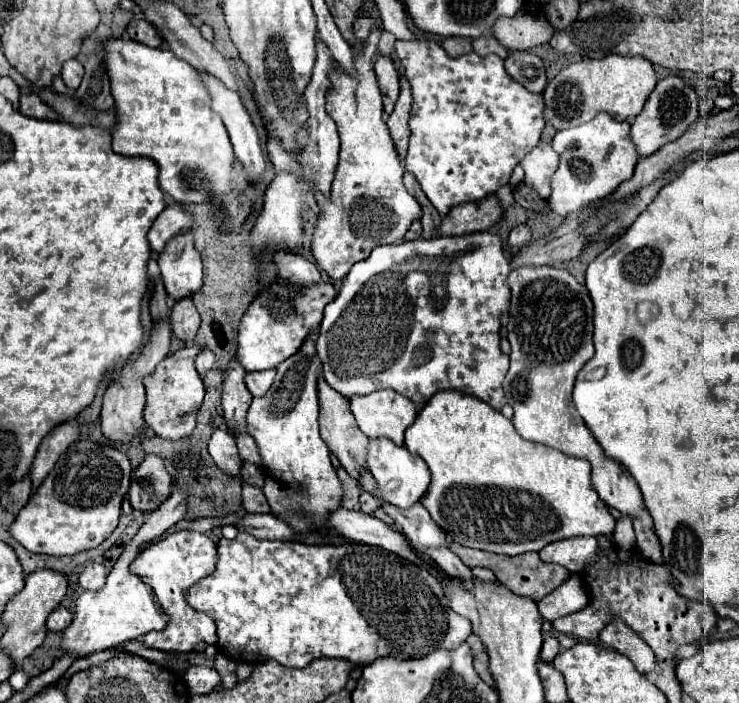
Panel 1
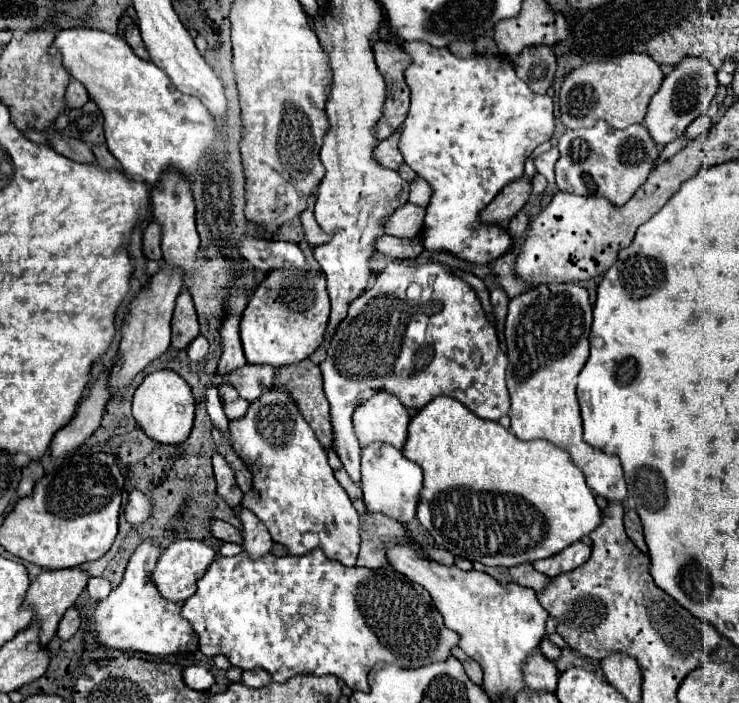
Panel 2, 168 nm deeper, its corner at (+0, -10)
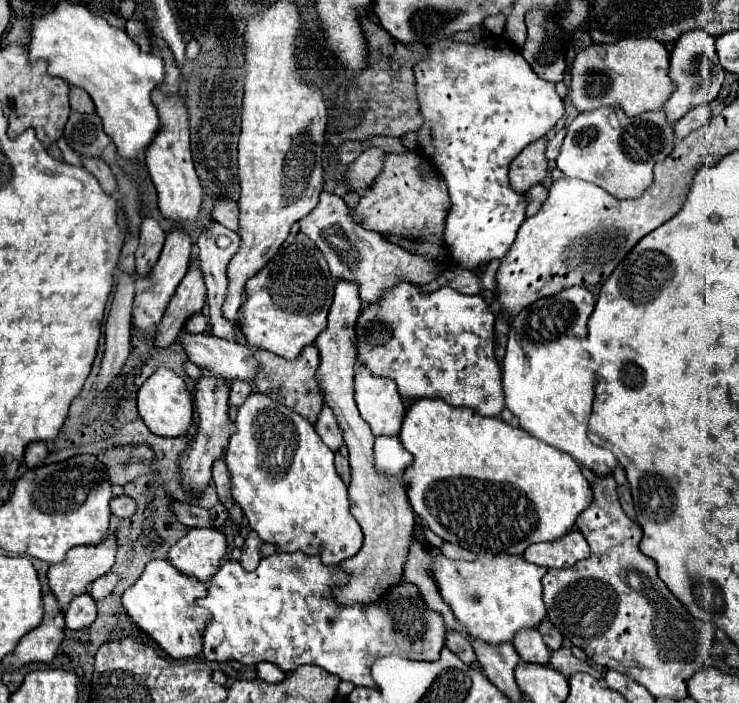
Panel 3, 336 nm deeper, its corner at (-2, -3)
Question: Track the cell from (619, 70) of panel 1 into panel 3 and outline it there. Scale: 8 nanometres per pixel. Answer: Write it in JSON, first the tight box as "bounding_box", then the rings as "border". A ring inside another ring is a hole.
{"bounding_box":[569,39,671,117],"border":[[[625,39],[613,45],[591,45],[583,49],[571,67],[569,97],[577,111],[587,113],[599,107],[621,107],[627,117],[661,109],[663,99],[671,95],[667,75],[669,53],[655,39]]]}

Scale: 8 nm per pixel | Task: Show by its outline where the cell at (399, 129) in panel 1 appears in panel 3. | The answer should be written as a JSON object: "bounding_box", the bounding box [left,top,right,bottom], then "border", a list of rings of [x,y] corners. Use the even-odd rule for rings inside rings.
{"bounding_box":[347,147,385,191],"border":[[[371,147],[367,151],[363,151],[349,167],[347,167],[347,183],[355,189],[355,191],[363,191],[367,189],[373,179],[383,171],[383,163],[385,163],[385,151],[379,147]]]}

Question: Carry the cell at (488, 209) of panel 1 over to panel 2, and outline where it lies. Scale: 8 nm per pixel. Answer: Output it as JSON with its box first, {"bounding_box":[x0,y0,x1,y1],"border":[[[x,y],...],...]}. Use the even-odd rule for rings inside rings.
{"bounding_box":[481,176,531,224],"border":[[[521,176],[515,182],[507,184],[497,198],[481,212],[481,220],[487,224],[507,224],[529,200],[531,180]]]}

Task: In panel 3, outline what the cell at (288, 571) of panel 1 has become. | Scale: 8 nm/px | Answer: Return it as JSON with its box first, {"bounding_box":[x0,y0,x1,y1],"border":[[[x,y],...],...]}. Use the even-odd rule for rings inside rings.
{"bounding_box":[199,553,445,687],"border":[[[275,553],[263,557],[255,571],[245,571],[239,561],[225,561],[209,581],[207,597],[199,601],[211,615],[203,629],[203,655],[209,661],[239,661],[243,665],[255,665],[269,661],[281,671],[293,671],[299,665],[311,663],[321,669],[339,675],[343,681],[351,681],[359,687],[375,687],[371,677],[371,665],[383,655],[401,653],[409,659],[435,661],[445,645],[445,621],[437,611],[425,607],[425,601],[417,585],[399,581],[383,593],[379,601],[361,605],[339,605],[333,597],[335,587],[343,587],[349,581],[349,573],[343,573],[337,565],[325,565],[319,555],[305,553]]]}

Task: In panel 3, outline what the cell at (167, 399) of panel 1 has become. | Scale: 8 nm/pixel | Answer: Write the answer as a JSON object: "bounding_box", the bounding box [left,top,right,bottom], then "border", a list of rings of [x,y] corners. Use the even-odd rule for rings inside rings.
{"bounding_box":[137,367,193,437],"border":[[[157,367],[155,373],[139,387],[137,391],[137,407],[139,417],[145,421],[151,433],[163,435],[163,437],[181,437],[187,433],[191,419],[193,419],[193,399],[191,393],[175,371],[167,367]]]}

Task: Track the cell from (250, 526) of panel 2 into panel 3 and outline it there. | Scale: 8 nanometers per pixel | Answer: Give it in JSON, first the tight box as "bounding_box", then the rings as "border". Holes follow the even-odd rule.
{"bounding_box":[241,531,263,571],"border":[[[251,531],[251,533],[247,535],[247,539],[245,539],[243,555],[241,555],[241,565],[243,565],[247,571],[251,571],[251,569],[255,569],[255,567],[259,565],[259,561],[261,561],[261,545],[263,545],[261,537],[257,537],[257,535]]]}

